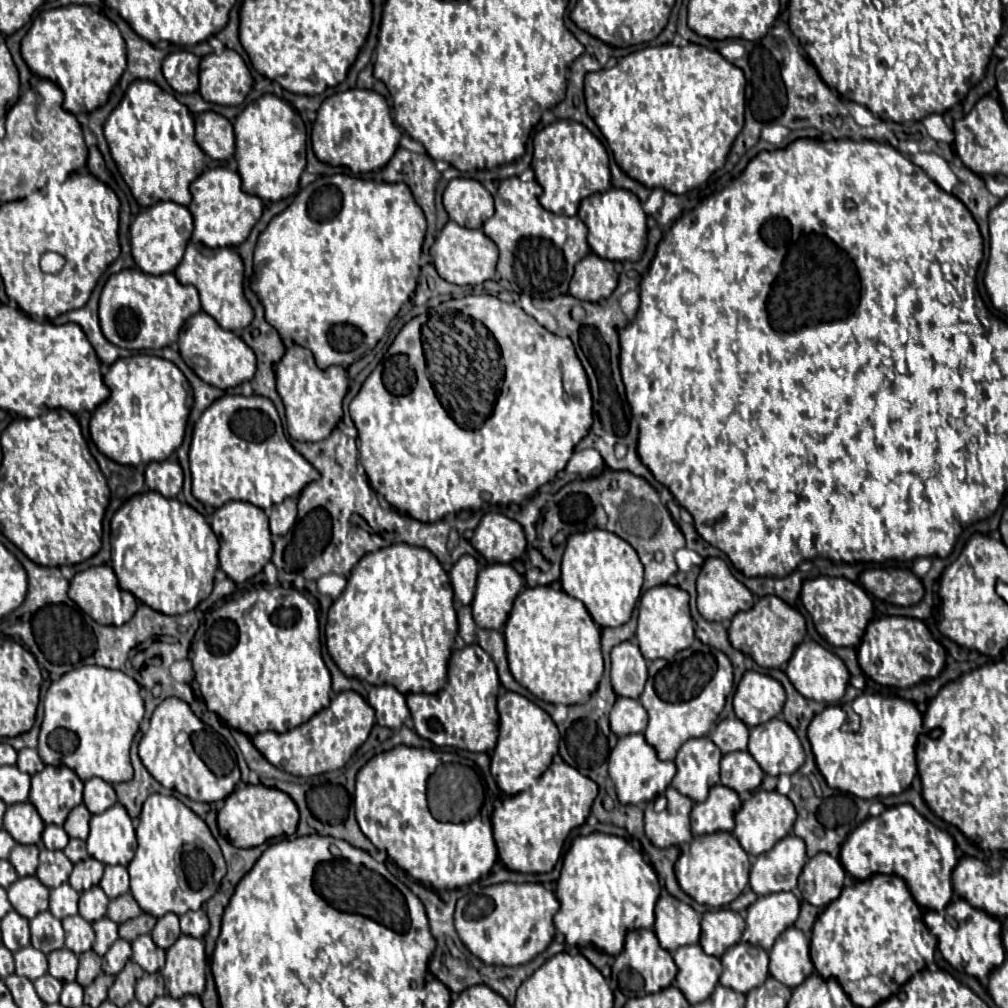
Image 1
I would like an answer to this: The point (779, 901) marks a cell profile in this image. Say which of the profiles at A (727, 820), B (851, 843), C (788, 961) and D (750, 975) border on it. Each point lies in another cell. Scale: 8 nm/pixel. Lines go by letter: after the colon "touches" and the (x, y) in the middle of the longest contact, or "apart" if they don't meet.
A: apart
B: apart
C: touches (779, 935)
D: touches (755, 944)

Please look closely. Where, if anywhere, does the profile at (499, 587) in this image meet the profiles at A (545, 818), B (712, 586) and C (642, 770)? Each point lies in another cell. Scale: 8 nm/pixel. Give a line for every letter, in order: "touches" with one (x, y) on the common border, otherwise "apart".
A: apart
B: apart
C: apart

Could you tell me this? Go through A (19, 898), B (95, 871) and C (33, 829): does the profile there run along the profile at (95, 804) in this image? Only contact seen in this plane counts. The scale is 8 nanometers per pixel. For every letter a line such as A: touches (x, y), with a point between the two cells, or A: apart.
A: apart
B: apart
C: apart

